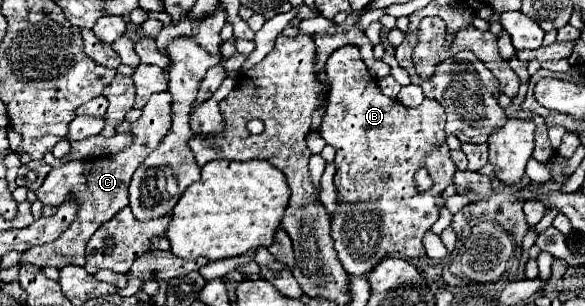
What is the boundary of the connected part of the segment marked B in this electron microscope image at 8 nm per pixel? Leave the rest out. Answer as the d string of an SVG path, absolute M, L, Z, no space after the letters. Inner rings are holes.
M356 46L338 48L328 58L326 76L332 88L320 136L336 148L334 184L338 202L340 196L348 196L350 200L344 202L348 208L332 214L334 250L344 270L350 276L364 276L390 254L406 258L424 256L422 236L436 222L436 202L442 198L444 188L452 184L456 172L444 140L444 108L428 98L416 108L406 108L398 100L384 96L368 74ZM418 168L426 168L434 180L434 186L422 194L414 186L414 172Z

